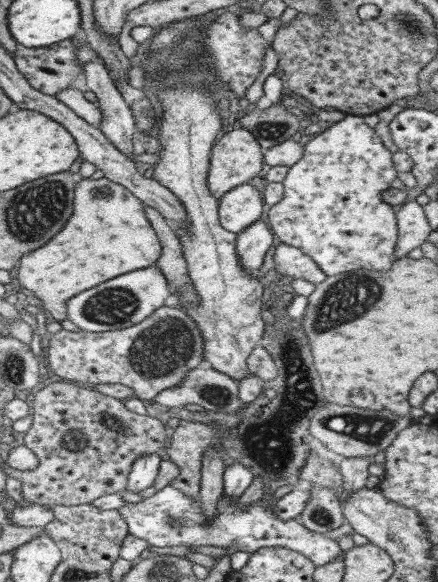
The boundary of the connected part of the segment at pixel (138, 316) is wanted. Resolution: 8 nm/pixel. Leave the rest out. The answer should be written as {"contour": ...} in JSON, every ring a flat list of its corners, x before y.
{"contour":[[157,266,147,267,119,275,107,283,101,283,99,287,95,286,75,295,67,301,67,320,87,332,125,330,149,318,163,306,163,301,169,295,171,287,161,270]]}

